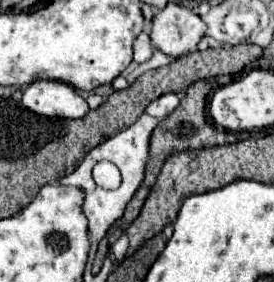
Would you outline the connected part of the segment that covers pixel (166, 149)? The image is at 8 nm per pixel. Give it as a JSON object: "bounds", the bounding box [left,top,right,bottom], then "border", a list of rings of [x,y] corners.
{"bounds":[122,81,238,223],"border":[[[196,81],[194,85],[188,87],[184,99],[180,101],[180,105],[152,131],[150,135],[150,153],[148,153],[148,161],[146,161],[146,177],[142,181],[142,187],[140,191],[134,193],[130,205],[126,207],[126,213],[122,217],[124,223],[130,223],[138,217],[142,205],[144,205],[144,199],[146,195],[150,193],[154,181],[156,181],[156,175],[160,173],[166,157],[174,151],[184,151],[184,149],[202,149],[202,147],[214,147],[214,145],[224,145],[224,143],[234,143],[238,141],[238,133],[230,133],[230,131],[224,131],[224,129],[218,129],[214,125],[210,125],[204,117],[204,107],[206,107],[206,97],[208,93],[212,91],[212,81]]]}

